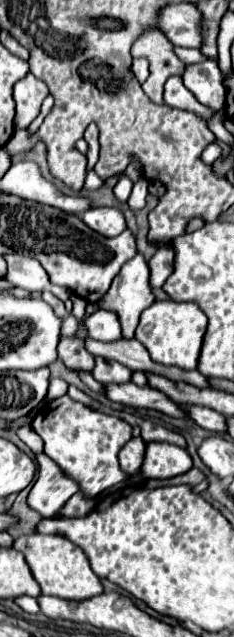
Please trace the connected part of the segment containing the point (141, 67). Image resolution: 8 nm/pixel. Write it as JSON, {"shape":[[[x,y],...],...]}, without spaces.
{"shape":[[[134,59],[132,63],[132,73],[136,75],[136,79],[140,83],[144,83],[148,79],[148,61],[146,59]]]}

